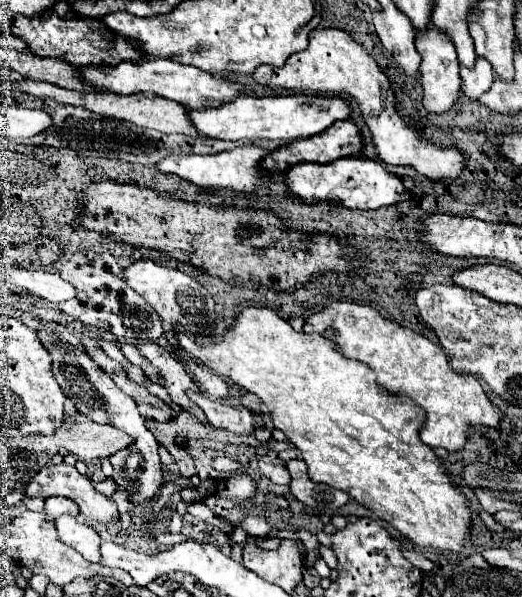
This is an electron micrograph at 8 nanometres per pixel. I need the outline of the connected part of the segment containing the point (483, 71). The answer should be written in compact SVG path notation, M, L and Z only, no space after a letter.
M480 57L476 59L476 67L474 69L460 69L460 77L464 81L462 85L462 93L476 101L480 99L482 93L486 93L492 87L494 81L494 69L490 69L488 61L482 61Z

